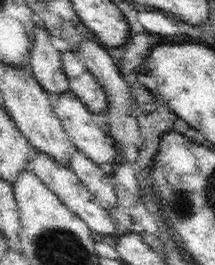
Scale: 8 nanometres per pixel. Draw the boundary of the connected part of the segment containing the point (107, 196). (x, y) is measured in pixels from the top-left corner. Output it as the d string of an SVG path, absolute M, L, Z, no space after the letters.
M76 151L71 170L75 177L83 183L83 186L97 199L101 207L109 212L119 206L119 200L113 192L113 187L109 184L109 177L107 176L111 167L106 169L97 167L83 153Z

